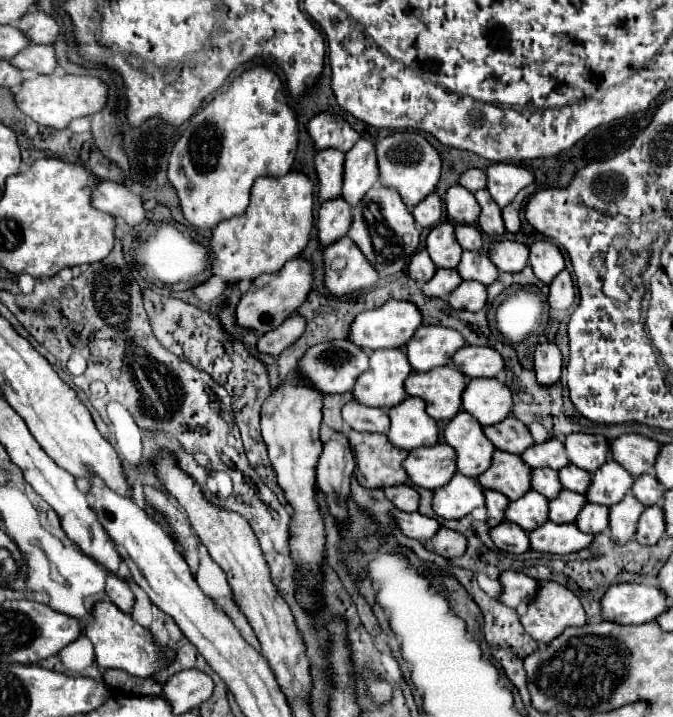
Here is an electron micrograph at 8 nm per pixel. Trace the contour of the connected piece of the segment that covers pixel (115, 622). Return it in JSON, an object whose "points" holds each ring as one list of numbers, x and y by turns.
{"points":[[99,602,99,604,95,604,95,610,91,616,93,616,93,624,91,624,91,628,87,628,85,634,95,646,95,658,97,658,99,668,103,668,103,670,117,668,117,670,125,670,139,678,151,678,153,674,165,670,171,664,171,660,175,658,175,650,157,646,153,642,149,628,145,630,129,614,121,612,115,604]]}

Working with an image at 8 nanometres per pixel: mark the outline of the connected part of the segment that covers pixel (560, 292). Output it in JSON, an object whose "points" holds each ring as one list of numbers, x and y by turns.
{"points":[[563,270,553,280,553,284,549,286,549,298,547,298,547,302,549,302,551,310,567,310,573,304,573,298,575,298,573,280,571,280,569,272]]}

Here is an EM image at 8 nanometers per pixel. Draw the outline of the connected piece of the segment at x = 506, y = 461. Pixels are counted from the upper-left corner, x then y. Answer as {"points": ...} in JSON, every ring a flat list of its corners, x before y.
{"points":[[495,450,491,466,479,476,479,482,483,488,497,490,509,500,517,500,529,490,529,472,531,468,519,460,519,456]]}

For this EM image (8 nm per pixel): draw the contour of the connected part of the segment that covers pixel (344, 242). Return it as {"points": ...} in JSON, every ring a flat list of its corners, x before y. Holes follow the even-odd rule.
{"points":[[345,236,323,250,323,286,331,296,345,296,349,292,371,288,379,282,377,272,373,272,373,266,361,256,361,250],[337,258,343,258,345,266,335,268,333,262]]}

